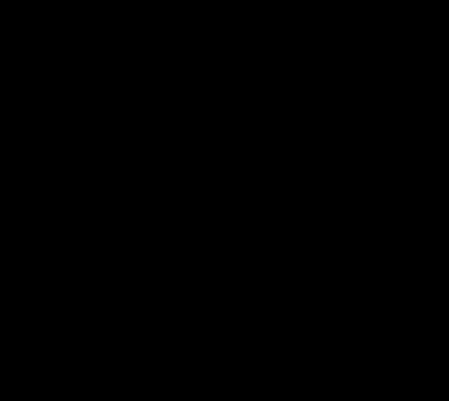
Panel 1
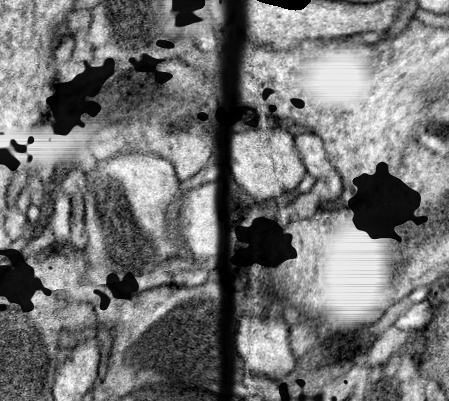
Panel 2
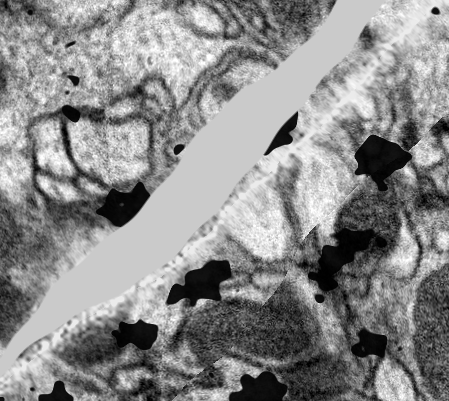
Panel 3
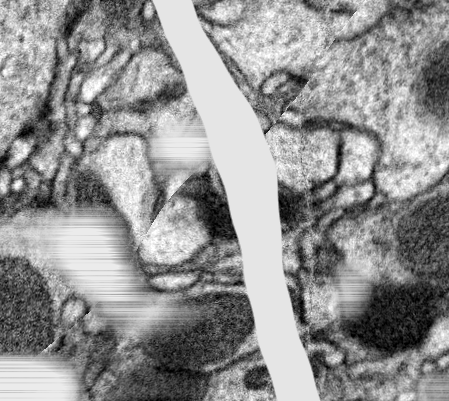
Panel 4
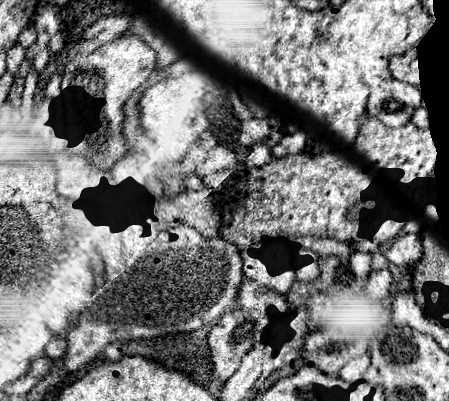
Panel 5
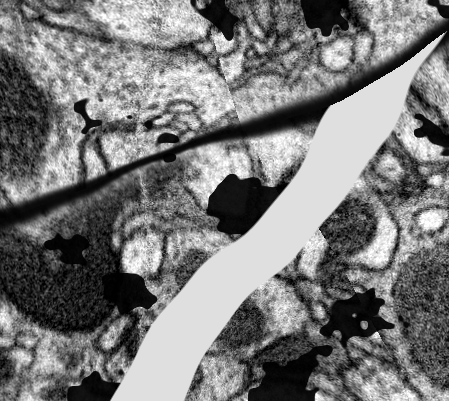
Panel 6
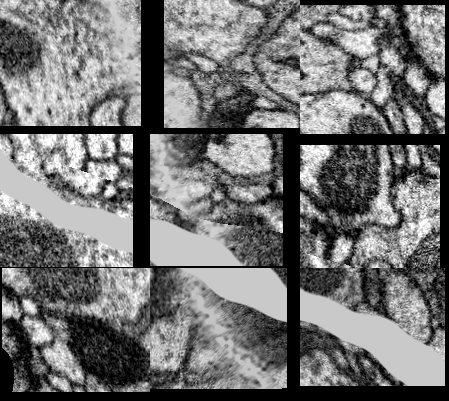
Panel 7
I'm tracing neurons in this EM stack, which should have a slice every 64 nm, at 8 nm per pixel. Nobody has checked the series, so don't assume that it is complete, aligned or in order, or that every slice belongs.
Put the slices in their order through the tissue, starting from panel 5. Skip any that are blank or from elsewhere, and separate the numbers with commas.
5, 2, 7, 4, 3, 6

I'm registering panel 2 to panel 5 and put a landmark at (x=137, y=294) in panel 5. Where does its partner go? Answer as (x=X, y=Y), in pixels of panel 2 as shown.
(x=161, y=340)

